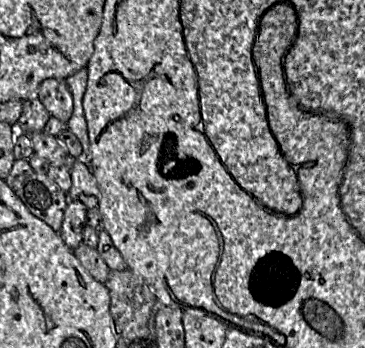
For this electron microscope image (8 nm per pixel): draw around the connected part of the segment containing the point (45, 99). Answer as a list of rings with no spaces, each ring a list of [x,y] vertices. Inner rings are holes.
[[[48,78],[39,85],[36,96],[50,116],[67,123],[73,113],[73,97],[62,79]]]

